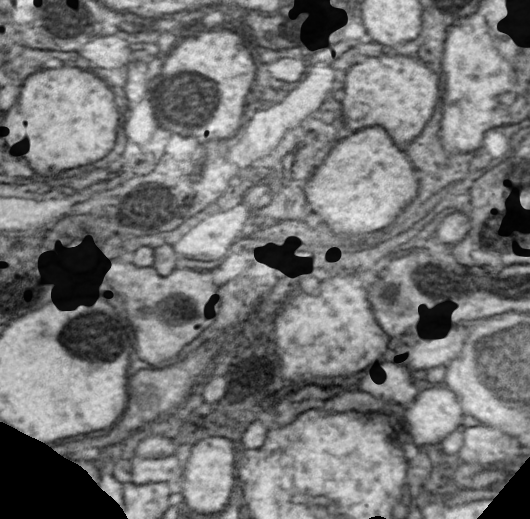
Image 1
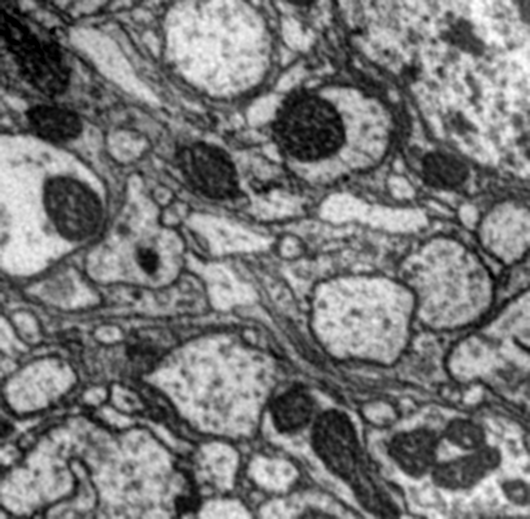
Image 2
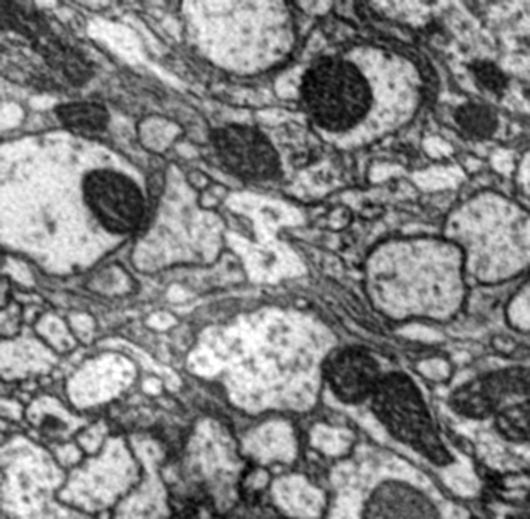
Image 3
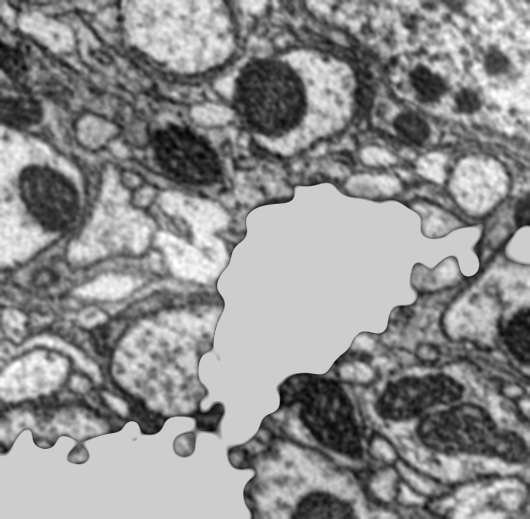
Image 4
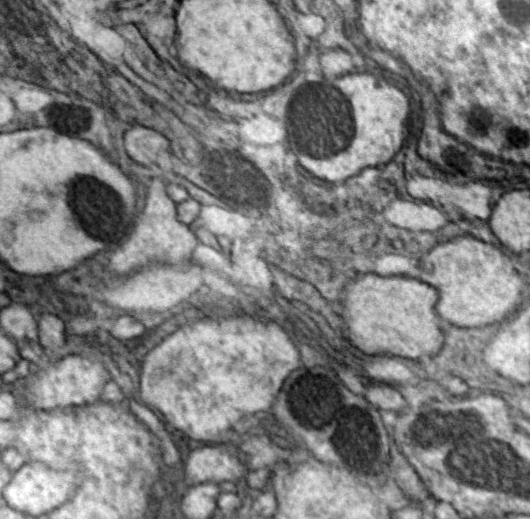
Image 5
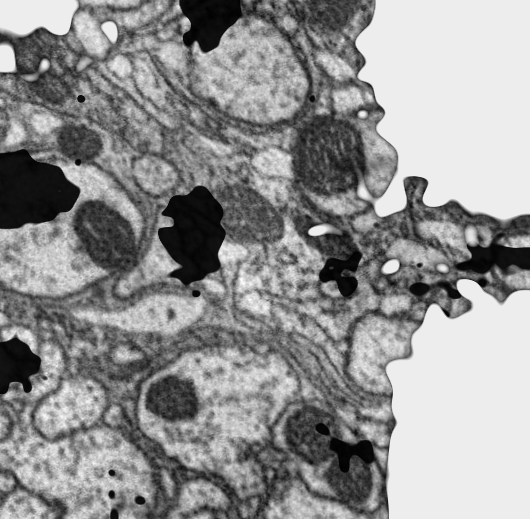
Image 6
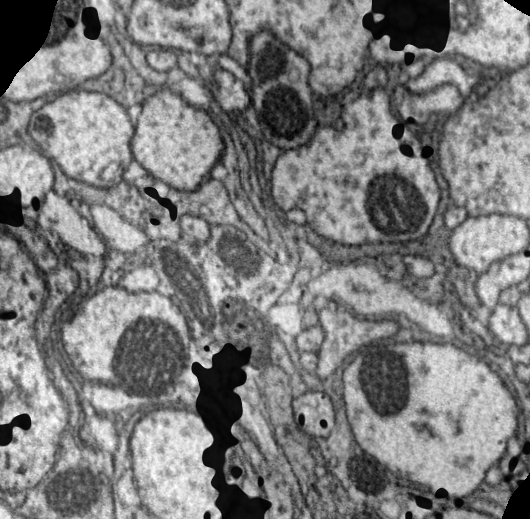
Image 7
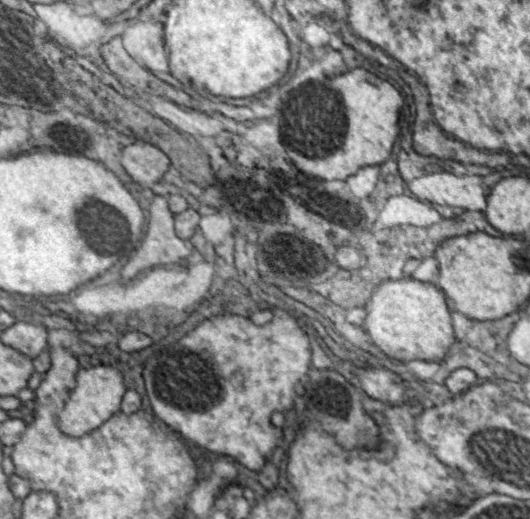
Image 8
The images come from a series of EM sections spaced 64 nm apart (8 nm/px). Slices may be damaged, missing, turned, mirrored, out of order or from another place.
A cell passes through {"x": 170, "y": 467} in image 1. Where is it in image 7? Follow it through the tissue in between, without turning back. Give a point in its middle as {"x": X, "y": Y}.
{"x": 505, "y": 322}

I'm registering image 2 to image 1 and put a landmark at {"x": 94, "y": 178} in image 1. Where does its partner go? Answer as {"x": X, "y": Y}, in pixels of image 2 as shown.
{"x": 192, "y": 107}

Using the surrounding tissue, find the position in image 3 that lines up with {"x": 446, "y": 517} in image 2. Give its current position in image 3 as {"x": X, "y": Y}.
{"x": 515, "y": 467}

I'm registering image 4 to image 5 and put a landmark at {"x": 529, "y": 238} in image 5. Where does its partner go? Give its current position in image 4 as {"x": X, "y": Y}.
{"x": 487, "y": 200}

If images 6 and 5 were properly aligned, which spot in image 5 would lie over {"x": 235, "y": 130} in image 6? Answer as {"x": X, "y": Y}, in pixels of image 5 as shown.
{"x": 225, "y": 99}

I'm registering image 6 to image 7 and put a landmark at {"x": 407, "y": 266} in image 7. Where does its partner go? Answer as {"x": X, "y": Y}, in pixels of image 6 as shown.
{"x": 137, "y": 348}

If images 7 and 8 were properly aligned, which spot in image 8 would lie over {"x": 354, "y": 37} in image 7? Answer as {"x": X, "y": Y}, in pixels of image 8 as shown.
{"x": 310, "y": 501}

